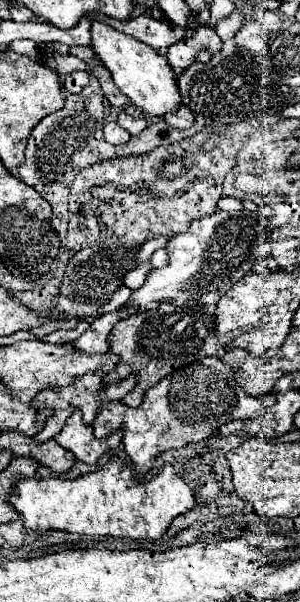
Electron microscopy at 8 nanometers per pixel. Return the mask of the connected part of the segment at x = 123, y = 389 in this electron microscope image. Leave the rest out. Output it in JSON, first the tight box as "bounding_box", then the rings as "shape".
{"bounding_box":[30,374,136,442],"shape":[[[84,374],[82,378],[78,378],[78,382],[70,384],[70,386],[64,386],[64,388],[46,388],[38,394],[38,398],[34,398],[34,402],[30,402],[32,408],[52,408],[52,414],[48,416],[48,422],[46,426],[42,428],[42,432],[36,436],[38,442],[46,442],[50,438],[54,438],[54,434],[58,434],[58,430],[62,430],[64,422],[76,412],[80,410],[82,412],[82,420],[84,424],[92,424],[94,418],[96,418],[96,412],[102,408],[104,402],[114,402],[114,400],[122,400],[124,394],[128,394],[134,384],[136,384],[136,378],[128,378],[124,382],[118,382],[118,384],[112,384],[108,388],[102,386],[102,376],[104,374]]]}

